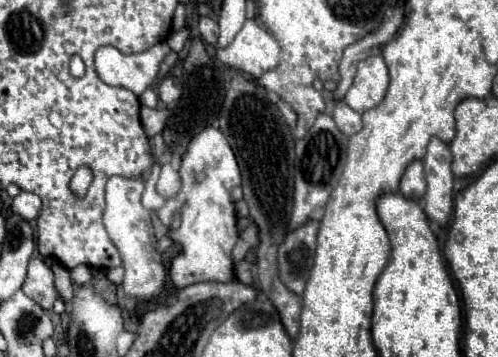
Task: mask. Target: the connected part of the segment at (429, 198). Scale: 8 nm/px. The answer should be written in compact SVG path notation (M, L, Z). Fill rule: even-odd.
M433 138L427 148L427 156L423 158L423 170L427 178L427 194L421 202L423 210L429 220L445 226L454 206L454 176L451 174L449 146Z

